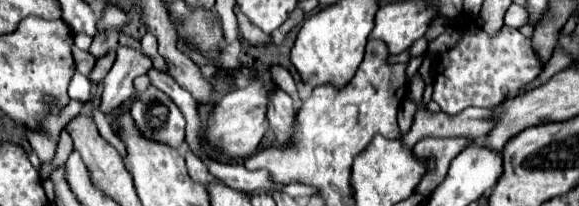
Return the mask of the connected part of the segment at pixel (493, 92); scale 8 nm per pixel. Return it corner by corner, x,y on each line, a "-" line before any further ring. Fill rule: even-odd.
465,23
463,39
439,59
433,101
447,115
457,115
467,107
495,107
501,101
517,97
519,89
531,83
541,69
543,67
531,47
531,39
523,37
517,29
503,27
497,37
487,37
485,31
473,33
469,23

